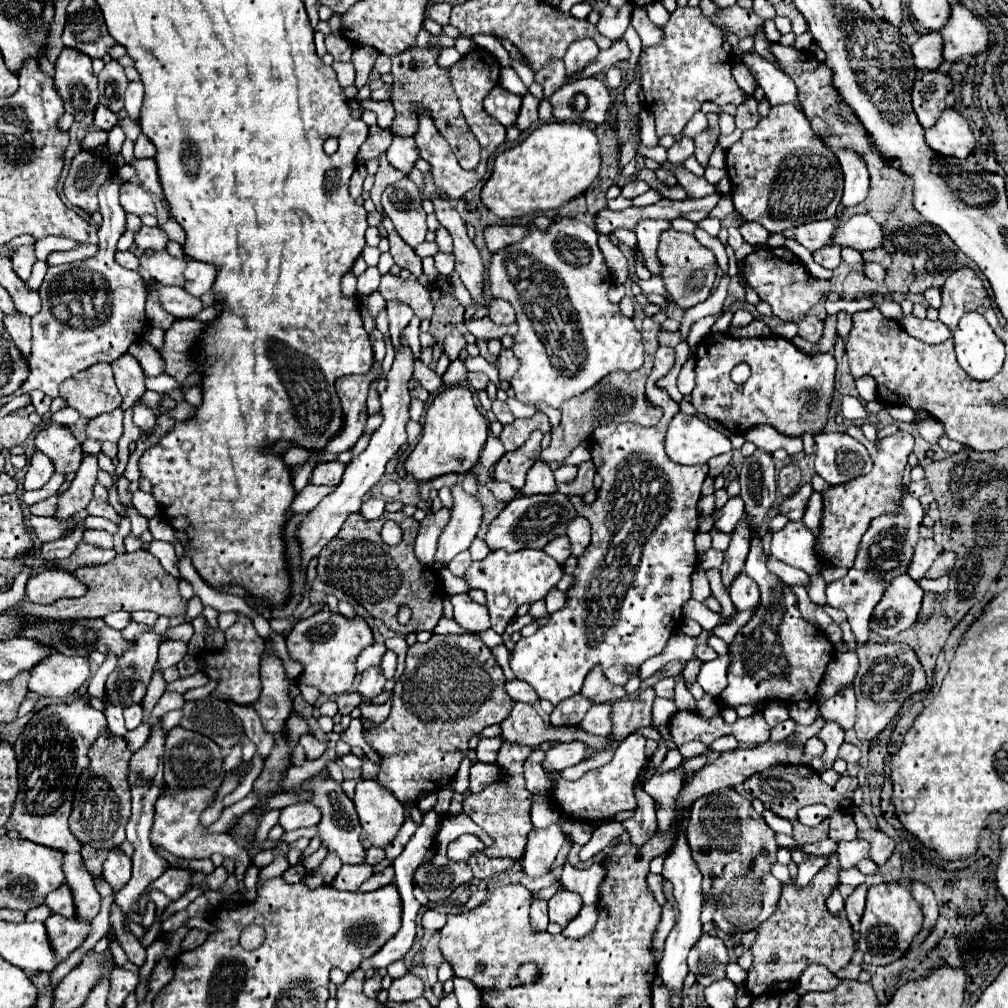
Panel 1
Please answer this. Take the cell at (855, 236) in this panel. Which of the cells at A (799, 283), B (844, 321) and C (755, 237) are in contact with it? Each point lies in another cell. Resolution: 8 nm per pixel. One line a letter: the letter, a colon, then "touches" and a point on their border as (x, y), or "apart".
A: apart
B: apart
C: apart

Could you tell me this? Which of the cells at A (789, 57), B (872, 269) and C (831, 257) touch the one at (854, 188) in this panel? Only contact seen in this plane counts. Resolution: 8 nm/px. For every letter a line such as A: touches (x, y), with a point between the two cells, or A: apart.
A: touches (840, 147)
B: apart
C: apart

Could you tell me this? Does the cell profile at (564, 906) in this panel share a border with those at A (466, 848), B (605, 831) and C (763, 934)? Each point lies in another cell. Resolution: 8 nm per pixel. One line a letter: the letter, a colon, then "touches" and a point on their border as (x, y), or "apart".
A: apart
B: apart
C: apart

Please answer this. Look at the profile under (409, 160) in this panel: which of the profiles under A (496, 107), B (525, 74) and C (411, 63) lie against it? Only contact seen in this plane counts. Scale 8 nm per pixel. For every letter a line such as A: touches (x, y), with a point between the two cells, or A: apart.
A: apart
B: apart
C: touches (402, 136)

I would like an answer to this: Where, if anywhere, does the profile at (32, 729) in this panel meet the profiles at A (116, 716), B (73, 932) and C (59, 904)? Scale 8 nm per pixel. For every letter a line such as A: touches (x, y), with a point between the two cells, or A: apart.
A: touches (105, 718)
B: touches (83, 919)
C: touches (72, 898)

